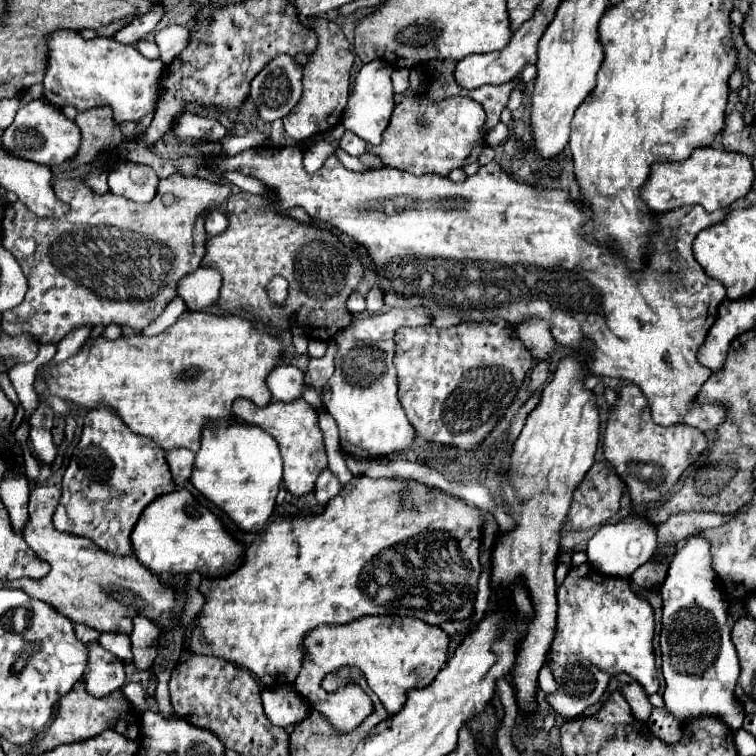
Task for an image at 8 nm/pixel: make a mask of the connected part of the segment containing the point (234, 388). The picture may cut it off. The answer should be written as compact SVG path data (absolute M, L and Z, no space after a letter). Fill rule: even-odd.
M184 311L174 325L154 337L132 335L118 337L114 341L106 337L90 337L72 359L44 365L42 375L52 395L86 409L108 407L128 425L132 433L150 437L164 451L186 447L196 453L204 423L228 417L234 399L246 397L260 407L270 401L266 375L280 361L280 349L282 343L276 337L272 337L266 329L256 327L246 317L232 313L214 315L204 311Z

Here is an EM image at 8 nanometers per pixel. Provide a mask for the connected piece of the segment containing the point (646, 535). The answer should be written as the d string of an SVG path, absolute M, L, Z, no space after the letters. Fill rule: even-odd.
M628 515L618 523L604 525L586 547L588 561L604 575L612 577L630 577L640 565L644 565L656 549L656 527L646 521L642 515Z

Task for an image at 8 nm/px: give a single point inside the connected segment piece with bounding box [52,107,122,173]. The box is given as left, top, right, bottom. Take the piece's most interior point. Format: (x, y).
(99, 132)

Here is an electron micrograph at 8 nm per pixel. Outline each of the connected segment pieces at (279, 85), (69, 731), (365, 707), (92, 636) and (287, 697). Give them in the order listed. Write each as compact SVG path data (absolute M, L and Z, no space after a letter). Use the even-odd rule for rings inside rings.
M278 55L252 81L252 101L262 121L272 123L288 115L302 95L302 67L288 55Z
M78 681L76 687L72 687L72 691L68 695L64 695L64 699L60 699L58 715L52 719L50 729L52 729L52 749L58 745L64 745L64 743L76 743L76 741L96 737L104 729L114 729L120 735L124 735L126 739L138 739L140 737L138 715L130 713L130 703L122 691L114 691L108 697L96 699L84 691L82 681Z
M346 683L342 689L332 693L324 691L324 701L318 701L310 707L316 707L330 721L334 733L338 735L350 733L374 711L370 697L356 683ZM336 713L344 719L336 721Z
M76 623L74 625L74 631L76 631L76 637L82 641L82 643L92 643L92 641L96 641L98 637L100 637L100 631L96 631L94 627L88 627L88 625L84 625L84 623Z
M292 685L264 689L262 701L268 719L278 727L300 723L300 719L304 719L310 713L310 707L300 699Z

